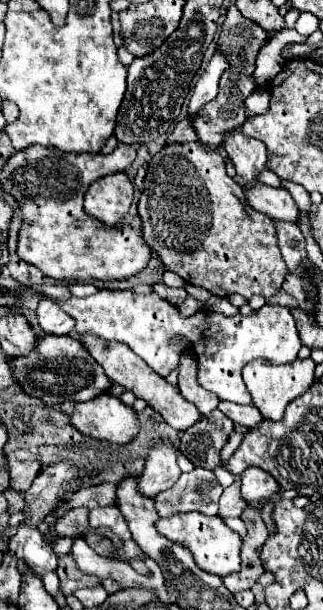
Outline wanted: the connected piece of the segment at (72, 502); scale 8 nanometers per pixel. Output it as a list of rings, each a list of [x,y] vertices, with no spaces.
[[[99,484],[99,486],[79,488],[73,494],[73,498],[67,498],[67,502],[63,502],[61,510],[53,518],[57,520],[65,512],[69,512],[71,508],[77,508],[77,506],[87,506],[89,510],[97,508],[97,506],[115,506],[115,502],[117,502],[115,492],[117,492],[117,484]]]

